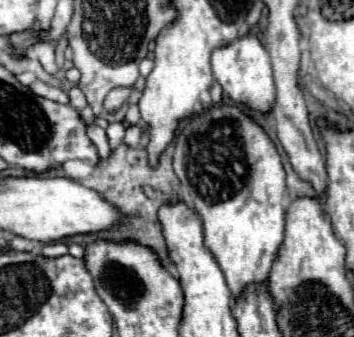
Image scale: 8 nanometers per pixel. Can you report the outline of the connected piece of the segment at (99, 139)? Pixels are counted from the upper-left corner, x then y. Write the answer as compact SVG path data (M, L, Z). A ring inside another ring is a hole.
M89 125L87 135L89 135L89 137L91 137L91 141L97 145L99 157L101 157L101 159L105 159L105 157L109 155L109 151L111 151L111 147L109 147L109 137L107 137L105 129L101 129L99 125Z

